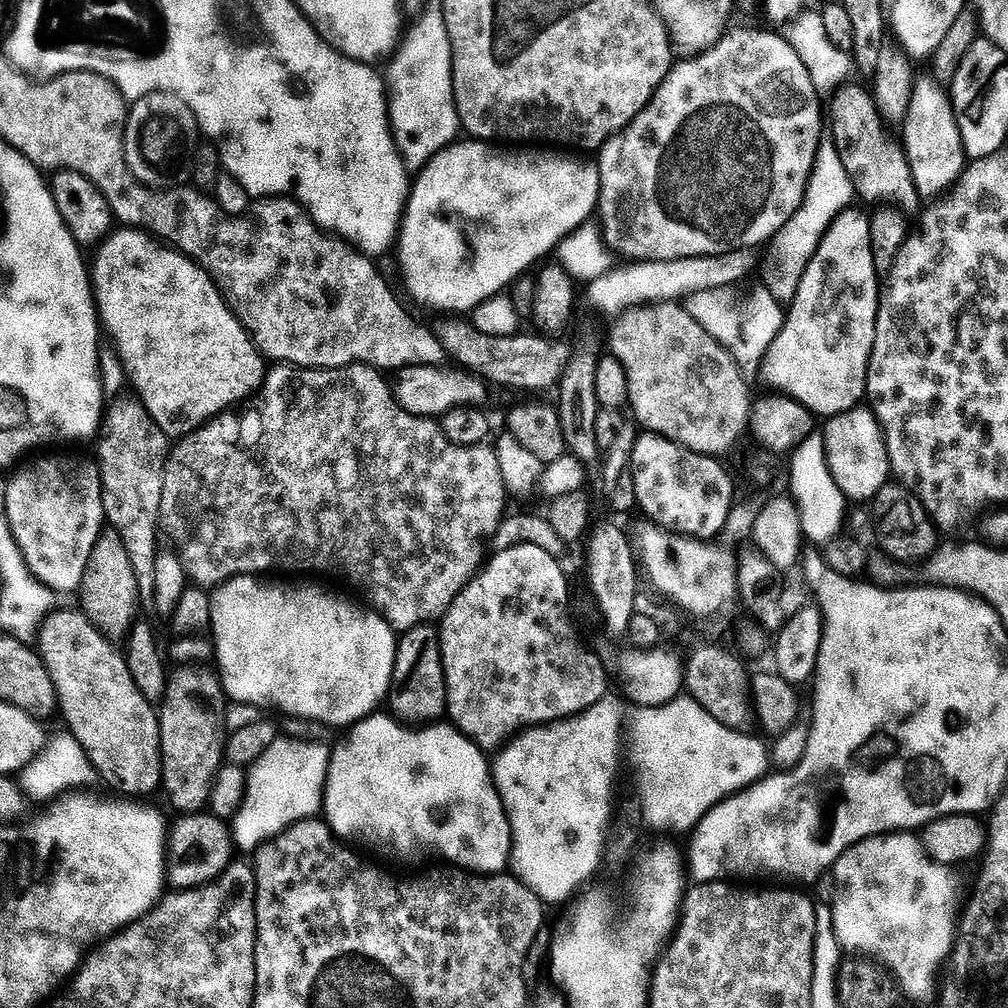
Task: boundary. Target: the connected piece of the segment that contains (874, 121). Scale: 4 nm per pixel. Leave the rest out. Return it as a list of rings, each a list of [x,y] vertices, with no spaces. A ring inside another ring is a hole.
[[[858,84],[842,87],[834,96],[832,116],[832,140],[837,149],[842,151],[844,167],[853,181],[855,195],[866,202],[907,197],[913,190],[912,180],[908,177],[907,158],[903,147],[886,134],[873,95]]]

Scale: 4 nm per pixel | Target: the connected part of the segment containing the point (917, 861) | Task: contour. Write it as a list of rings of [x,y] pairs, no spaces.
[[[897,831],[867,836],[851,848],[843,849],[834,865],[835,872],[836,901],[832,904],[832,928],[836,931],[837,942],[853,957],[867,958],[885,973],[888,971],[910,999],[920,1004],[927,1000],[935,1001],[941,971],[958,933],[956,923],[960,920],[960,899],[964,896],[960,876],[956,873],[959,871],[932,859],[919,835],[911,831]]]

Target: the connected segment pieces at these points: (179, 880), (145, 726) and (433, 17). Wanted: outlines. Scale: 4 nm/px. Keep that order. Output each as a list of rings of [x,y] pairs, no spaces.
[[[184,814],[166,836],[166,880],[173,889],[200,888],[221,875],[233,863],[233,833],[223,819],[211,814]]]
[[[56,610],[48,615],[43,624],[40,627],[38,635],[38,653],[41,659],[44,660],[45,668],[50,674],[50,678],[53,680],[53,684],[56,687],[58,712],[61,716],[64,715],[64,720],[68,723],[70,736],[80,744],[81,750],[84,751],[88,762],[91,767],[97,772],[100,771],[114,787],[117,788],[117,793],[123,794],[128,798],[148,798],[151,792],[159,793],[162,788],[162,758],[160,757],[160,722],[158,719],[158,712],[155,707],[143,696],[138,690],[138,686],[132,684],[132,675],[128,669],[127,659],[123,655],[120,656],[115,652],[113,645],[101,635],[99,631],[91,623],[89,623],[87,616],[83,611],[75,610],[76,612],[61,612]]]
[[[429,2],[424,12],[416,20],[416,29],[403,37],[398,51],[391,57],[386,72],[386,95],[388,97],[388,118],[392,125],[392,136],[396,139],[396,149],[404,157],[409,169],[419,170],[447,148],[461,135],[460,116],[456,112],[456,99],[452,85],[452,47],[450,34],[446,30],[444,10],[439,3]]]

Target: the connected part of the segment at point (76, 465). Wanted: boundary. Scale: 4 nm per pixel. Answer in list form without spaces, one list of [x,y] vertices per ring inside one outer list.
[[[36,460],[19,468],[11,473],[12,477],[7,477],[5,486],[5,510],[14,542],[21,548],[31,574],[47,587],[56,592],[79,593],[88,555],[106,528],[100,470],[95,463],[83,464],[80,460]]]

